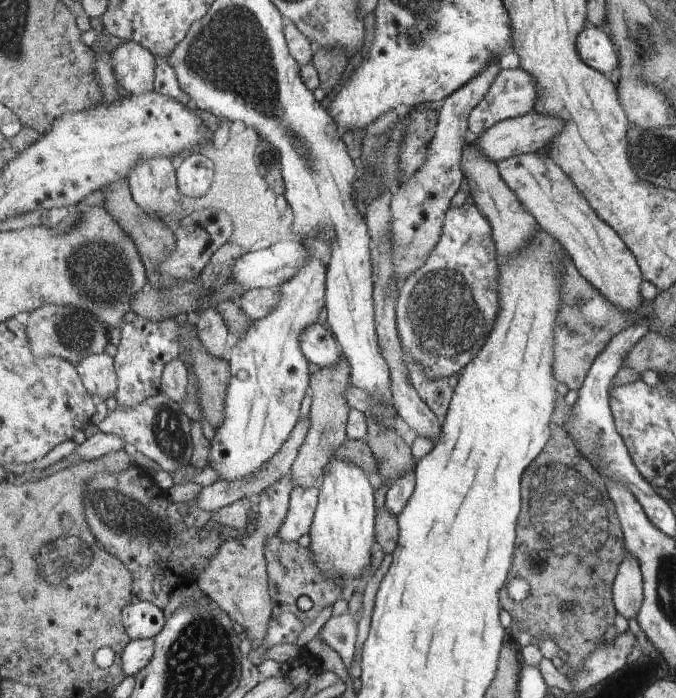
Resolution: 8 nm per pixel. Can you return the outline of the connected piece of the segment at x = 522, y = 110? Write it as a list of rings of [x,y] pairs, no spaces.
[[[523,67],[501,69],[487,96],[472,110],[469,119],[471,137],[477,139],[497,123],[533,112],[537,99],[536,78],[528,70]]]

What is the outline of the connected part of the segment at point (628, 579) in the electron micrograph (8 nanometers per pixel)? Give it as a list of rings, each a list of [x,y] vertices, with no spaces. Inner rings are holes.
[[[626,550],[624,563],[614,583],[614,604],[618,612],[626,619],[639,616],[644,603],[644,574],[639,561]]]

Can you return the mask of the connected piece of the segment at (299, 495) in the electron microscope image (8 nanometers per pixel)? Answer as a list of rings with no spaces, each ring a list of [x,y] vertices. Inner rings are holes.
[[[321,484],[309,488],[301,485],[293,487],[289,494],[289,512],[279,532],[283,540],[296,541],[303,534],[310,534],[316,508],[320,503],[320,492]]]

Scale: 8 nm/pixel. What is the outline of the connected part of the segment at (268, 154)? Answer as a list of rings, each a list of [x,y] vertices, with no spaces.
[[[261,140],[256,148],[258,171],[267,184],[278,194],[285,194],[285,181],[282,175],[280,152],[269,142]]]

